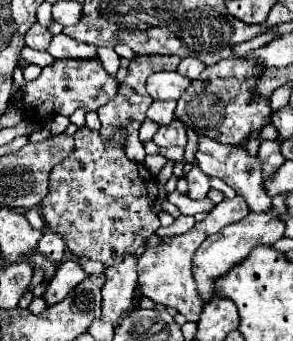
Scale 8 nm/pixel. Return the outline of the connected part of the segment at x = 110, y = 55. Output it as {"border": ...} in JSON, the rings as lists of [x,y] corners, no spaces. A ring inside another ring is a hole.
{"border":[[[97,47],[97,57],[101,59],[101,63],[103,63],[103,67],[105,67],[107,73],[111,73],[111,75],[117,73],[117,69],[119,69],[119,55],[113,49],[109,49],[109,47]]]}

